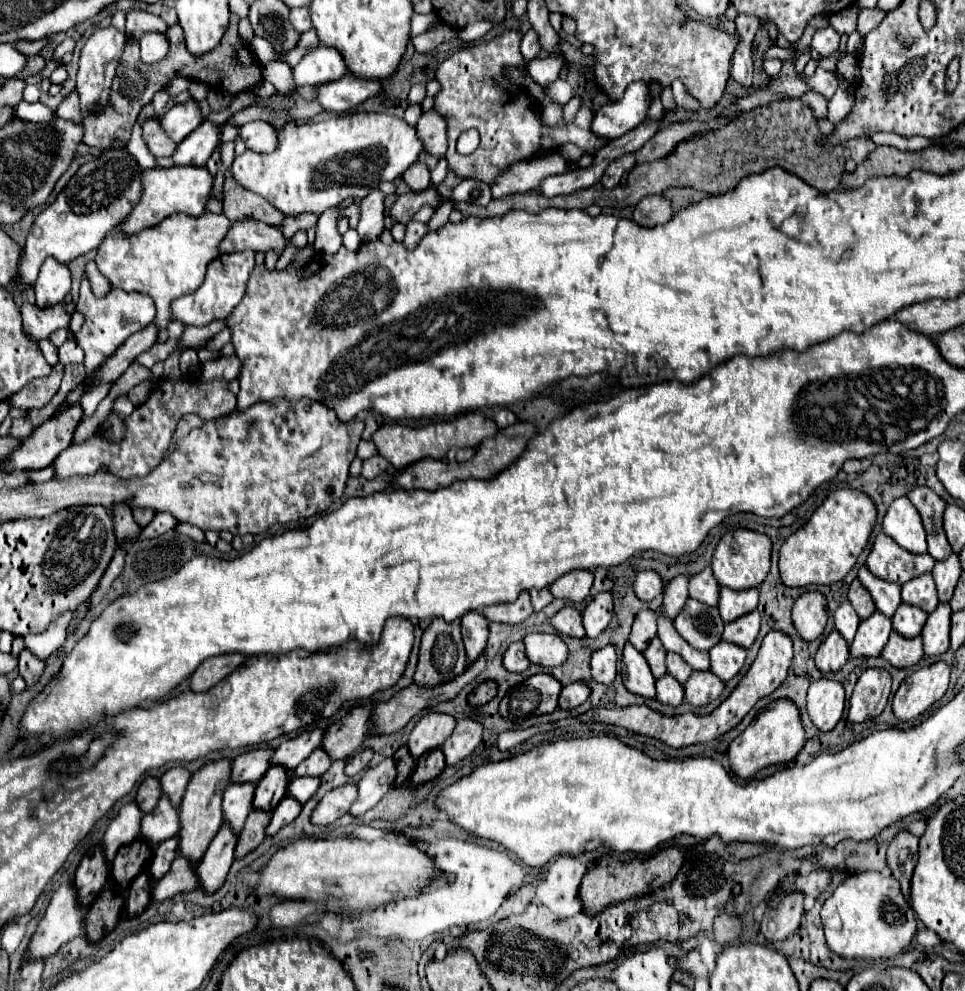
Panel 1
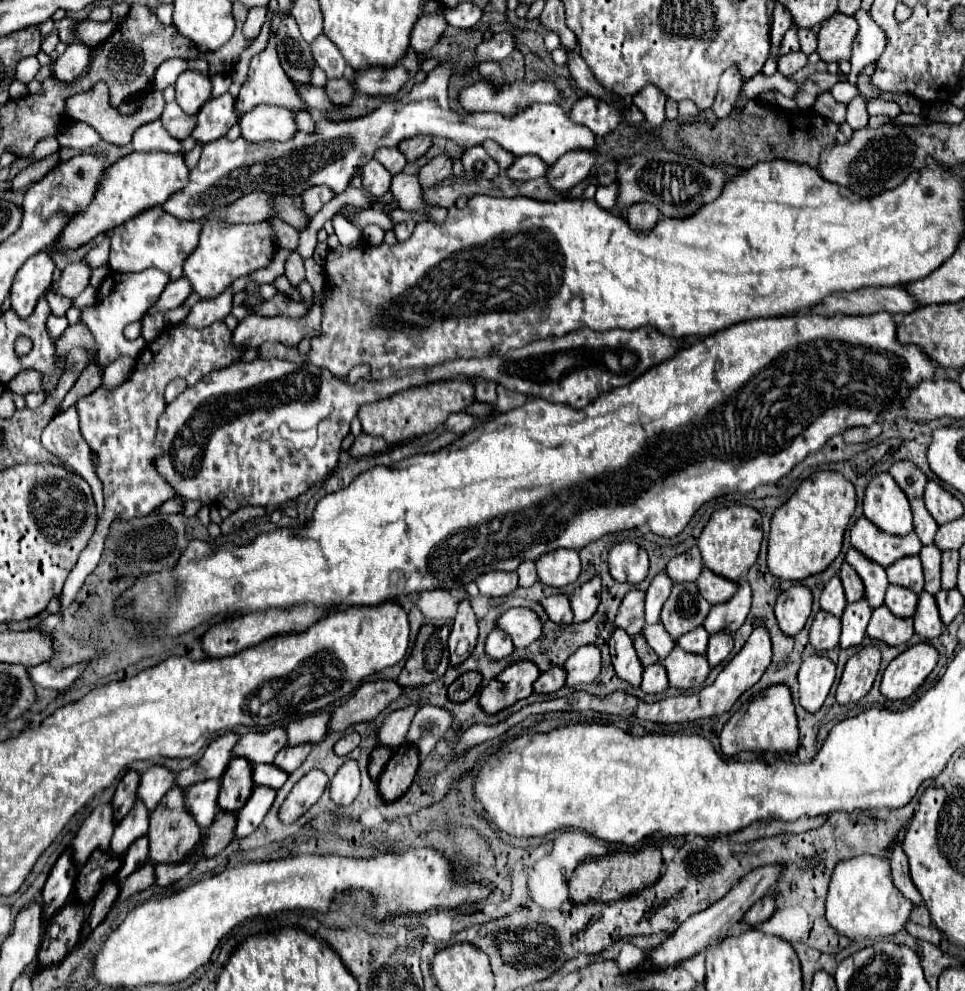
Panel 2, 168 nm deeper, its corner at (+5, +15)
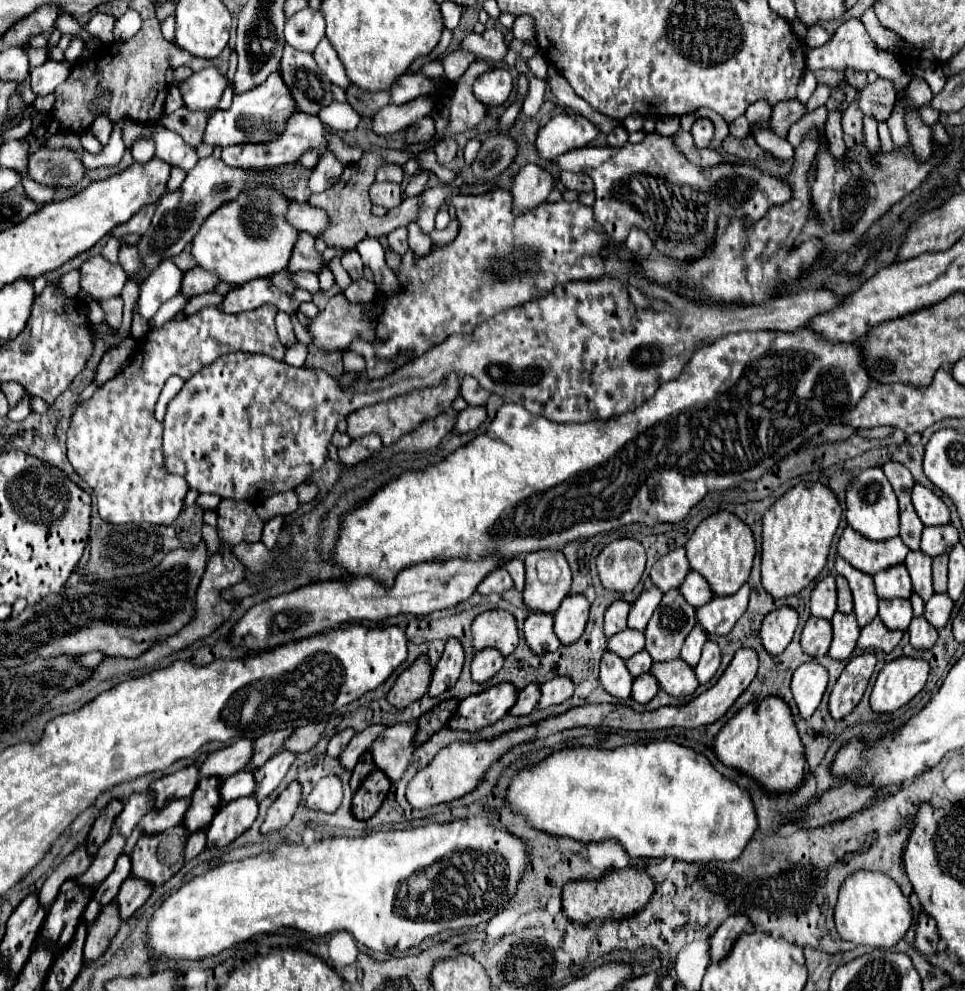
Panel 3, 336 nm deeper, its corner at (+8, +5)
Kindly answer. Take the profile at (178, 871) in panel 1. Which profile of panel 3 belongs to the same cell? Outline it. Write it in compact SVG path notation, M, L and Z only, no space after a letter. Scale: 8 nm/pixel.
M115 903L111 907L103 907L103 911L99 913L99 919L95 921L95 927L87 929L87 939L85 939L85 953L83 953L83 961L91 963L95 959L99 959L111 939L115 937L117 929L119 929L119 911L115 907Z

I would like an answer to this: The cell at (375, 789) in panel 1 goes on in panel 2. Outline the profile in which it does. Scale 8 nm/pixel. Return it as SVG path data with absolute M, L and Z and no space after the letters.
M348 759L330 781L330 797L338 805L350 805L360 791L360 767L354 759Z

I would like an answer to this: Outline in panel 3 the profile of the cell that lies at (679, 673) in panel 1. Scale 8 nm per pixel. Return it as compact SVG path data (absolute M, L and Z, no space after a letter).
M625 629L615 633L611 639L607 639L607 651L619 655L621 659L629 659L641 649L643 649L643 633L639 631Z

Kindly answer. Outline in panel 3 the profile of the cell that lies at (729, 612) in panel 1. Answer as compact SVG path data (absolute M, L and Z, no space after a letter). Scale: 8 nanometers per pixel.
M689 571L687 573L685 581L679 587L679 593L693 607L701 607L703 603L709 603L711 601L711 589L707 587L707 581L697 571Z

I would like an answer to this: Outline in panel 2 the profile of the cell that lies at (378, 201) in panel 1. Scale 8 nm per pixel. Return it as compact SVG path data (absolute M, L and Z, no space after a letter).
M372 159L364 169L362 169L362 175L360 175L360 179L362 179L362 187L366 189L366 191L370 191L372 195L384 195L386 191L390 191L390 179L392 179L392 175L376 161L376 159Z

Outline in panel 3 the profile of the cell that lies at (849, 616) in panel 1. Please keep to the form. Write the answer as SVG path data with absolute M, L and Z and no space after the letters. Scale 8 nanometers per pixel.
M825 575L817 587L811 593L811 613L815 617L831 619L831 615L837 611L837 589L835 589L835 577Z

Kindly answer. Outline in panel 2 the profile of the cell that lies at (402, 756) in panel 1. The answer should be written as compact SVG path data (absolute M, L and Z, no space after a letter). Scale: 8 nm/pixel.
M378 745L378 747L372 751L370 763L368 763L368 773L370 773L370 777L372 777L374 781L380 779L380 773L382 773L384 765L390 761L392 755L394 755L394 749L390 749L390 747L386 747L386 745Z

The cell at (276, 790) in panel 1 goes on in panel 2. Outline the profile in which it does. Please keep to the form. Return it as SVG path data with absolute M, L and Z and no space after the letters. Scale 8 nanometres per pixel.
M234 757L234 761L230 761L230 769L226 769L226 773L220 779L222 781L222 795L218 797L220 809L236 811L242 805L246 805L254 789L252 773L254 765L248 759Z

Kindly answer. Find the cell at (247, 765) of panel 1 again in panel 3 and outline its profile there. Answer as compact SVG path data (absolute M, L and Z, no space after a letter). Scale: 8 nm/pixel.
M201 755L197 759L197 763L185 767L181 771L163 775L161 779L157 779L149 785L149 791L155 793L155 809L163 807L165 803L169 803L173 799L187 799L187 795L191 795L191 791L195 791L195 783L199 781L199 765L203 763L203 759L205 759L205 755Z

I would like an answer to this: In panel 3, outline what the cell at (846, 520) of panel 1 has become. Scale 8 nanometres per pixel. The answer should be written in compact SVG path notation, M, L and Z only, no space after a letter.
M799 483L771 505L763 515L761 543L761 585L769 595L775 599L795 595L821 573L841 513L837 497L821 483Z

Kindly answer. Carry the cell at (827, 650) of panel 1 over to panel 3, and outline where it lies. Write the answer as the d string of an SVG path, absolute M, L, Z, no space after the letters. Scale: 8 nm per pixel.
M809 617L803 633L801 633L801 647L807 655L821 657L827 655L831 645L831 623L821 617Z

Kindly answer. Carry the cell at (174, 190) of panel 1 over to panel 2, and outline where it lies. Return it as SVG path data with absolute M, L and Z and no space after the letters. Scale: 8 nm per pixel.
M130 153L110 165L102 185L98 189L96 201L90 203L86 213L78 213L70 225L66 225L58 245L54 249L76 249L96 235L122 225L130 217L142 213L148 207L164 205L174 193L184 189L190 181L190 169L186 167L184 153Z

